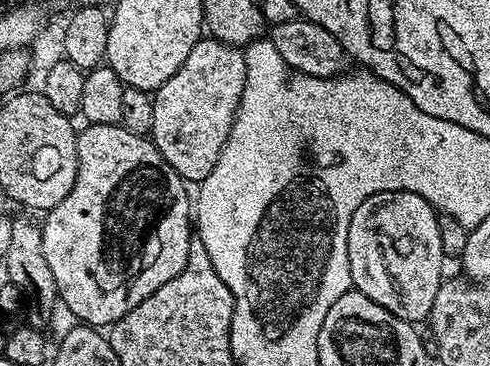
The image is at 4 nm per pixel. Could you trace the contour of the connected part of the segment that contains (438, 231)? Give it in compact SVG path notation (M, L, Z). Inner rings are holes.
M384 191L364 199L356 207L352 223L348 223L351 286L400 319L425 322L444 280L442 229L438 221L434 208L412 191Z

